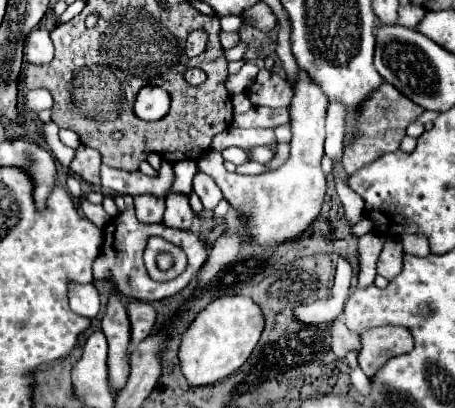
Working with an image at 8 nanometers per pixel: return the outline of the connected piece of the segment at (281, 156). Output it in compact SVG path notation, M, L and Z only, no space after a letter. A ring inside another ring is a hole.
M279 143L275 156L271 159L271 162L267 162L265 166L267 166L269 170L275 170L275 168L279 168L282 164L285 163L289 155L290 145L288 143Z

